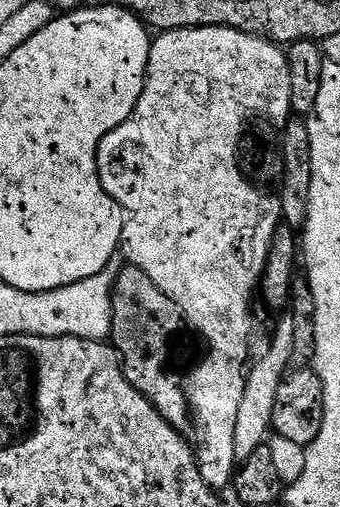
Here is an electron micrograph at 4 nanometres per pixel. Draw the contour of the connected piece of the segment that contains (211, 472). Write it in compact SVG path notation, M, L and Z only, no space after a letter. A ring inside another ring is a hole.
M191 27L190 29L167 29L158 32L152 38L149 46L148 69L143 75L143 84L139 103L133 105L133 110L128 119L115 131L111 131L99 143L97 152L97 170L99 179L103 183L103 191L111 195L121 204L127 216L123 235L121 236L120 252L124 260L132 268L143 271L167 299L174 303L176 312L185 316L185 321L205 340L205 354L201 362L190 371L189 377L184 378L185 396L189 398L191 410L191 421L197 425L197 441L195 440L195 452L197 455L197 466L203 475L203 479L215 491L228 490L232 486L234 476L239 468L239 462L245 461L251 451L266 444L271 436L273 427L273 416L275 415L275 399L279 395L279 387L285 382L290 372L291 347L295 335L295 323L292 316L285 318L277 325L273 333L273 342L269 350L253 365L253 370L248 369L249 356L253 353L253 328L257 321L253 318L253 296L258 296L261 278L265 276L265 264L269 258L269 252L273 246L273 236L277 226L282 224L281 205L273 205L269 197L261 197L261 193L253 193L245 181L241 181L241 169L237 169L237 157L233 157L233 141L237 141L237 133L241 129L285 129L290 121L293 108L291 107L291 71L289 70L289 58L282 46L266 39L256 33L244 33L227 27Z

